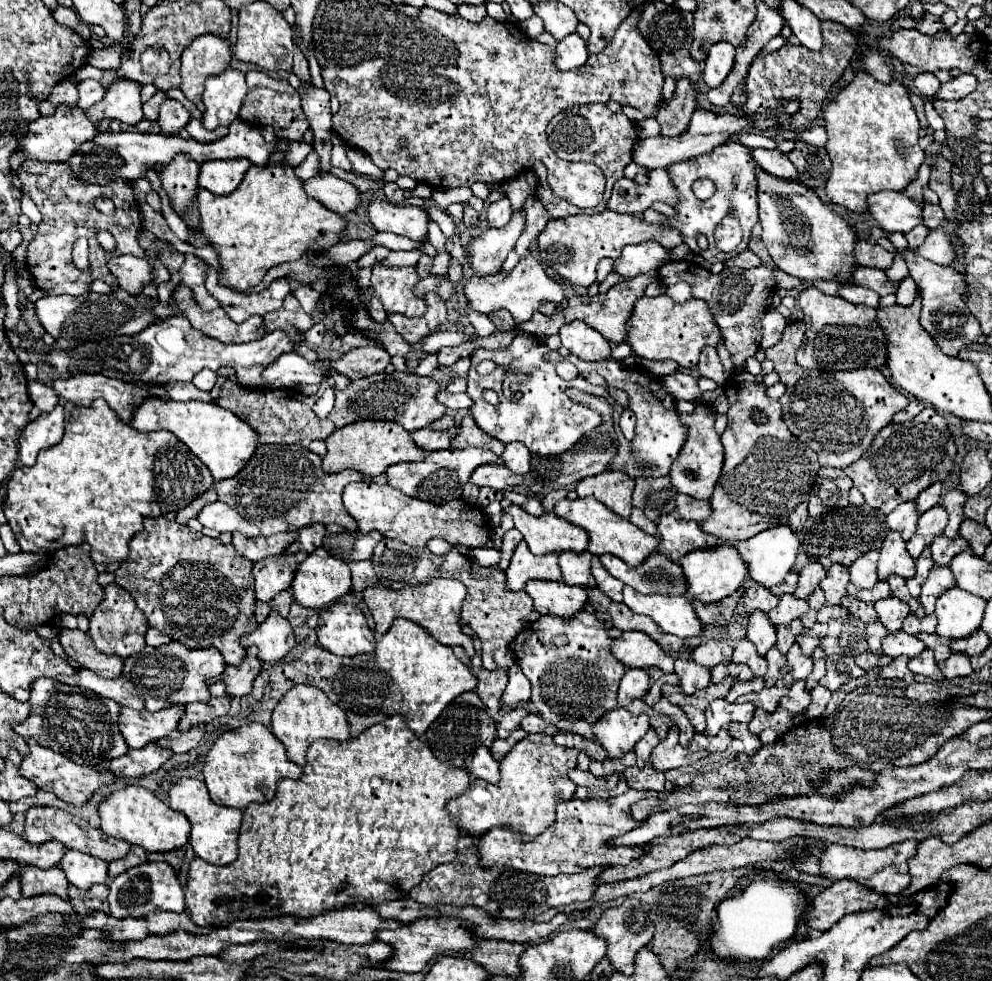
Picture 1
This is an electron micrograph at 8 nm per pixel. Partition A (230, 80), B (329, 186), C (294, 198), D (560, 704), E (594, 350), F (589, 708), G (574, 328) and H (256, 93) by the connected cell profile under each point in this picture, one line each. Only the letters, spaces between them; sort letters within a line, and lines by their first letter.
A
B
C
D F
E G
H

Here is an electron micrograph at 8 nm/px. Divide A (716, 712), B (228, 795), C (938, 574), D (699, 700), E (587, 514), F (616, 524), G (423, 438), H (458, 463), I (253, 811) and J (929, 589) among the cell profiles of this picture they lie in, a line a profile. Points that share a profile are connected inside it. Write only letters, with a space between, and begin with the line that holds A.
A
B
C J
D
E F
G
H
I

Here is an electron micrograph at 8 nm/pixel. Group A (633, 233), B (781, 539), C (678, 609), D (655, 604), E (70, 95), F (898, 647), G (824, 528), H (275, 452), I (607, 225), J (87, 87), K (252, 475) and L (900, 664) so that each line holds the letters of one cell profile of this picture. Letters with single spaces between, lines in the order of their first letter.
A I
B
C D
E
F
G
H K
J
L

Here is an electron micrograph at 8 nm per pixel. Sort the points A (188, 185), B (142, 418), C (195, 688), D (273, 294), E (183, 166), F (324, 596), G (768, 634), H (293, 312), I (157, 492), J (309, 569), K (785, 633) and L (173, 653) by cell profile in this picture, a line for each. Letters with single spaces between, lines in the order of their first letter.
A E
B
C L
D
F J
G
H
I
K

